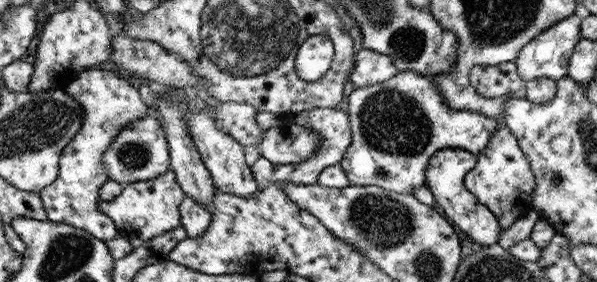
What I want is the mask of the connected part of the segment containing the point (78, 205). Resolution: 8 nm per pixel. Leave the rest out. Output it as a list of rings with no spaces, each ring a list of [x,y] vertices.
[[[97,69],[79,71],[72,82],[62,87],[67,95],[71,95],[83,107],[83,125],[63,150],[56,178],[38,192],[48,221],[62,222],[85,230],[104,242],[118,235],[118,229],[111,219],[99,210],[99,191],[109,179],[102,165],[102,156],[122,128],[151,114],[141,99],[142,93],[136,87],[135,81],[123,78],[117,71]]]

